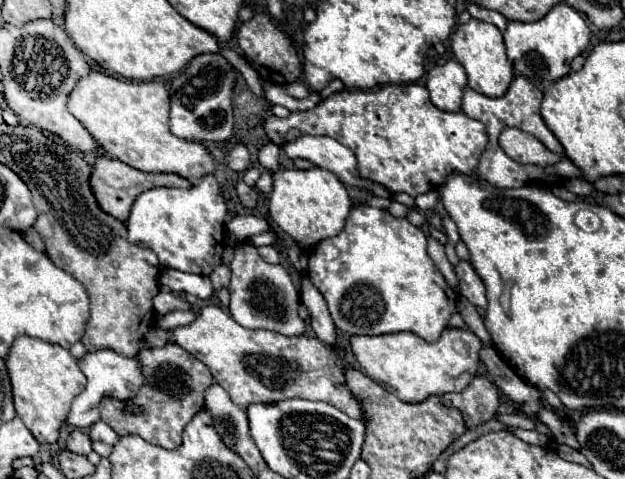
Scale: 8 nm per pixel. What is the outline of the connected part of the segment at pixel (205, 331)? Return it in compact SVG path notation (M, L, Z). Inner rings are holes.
M214 304L204 306L194 322L174 328L172 336L178 346L192 352L210 368L214 380L240 408L246 408L254 402L272 404L286 398L306 398L328 402L340 408L344 414L360 418L358 402L344 388L340 362L336 360L332 350L318 338L304 334L284 336L270 330L248 330Z

